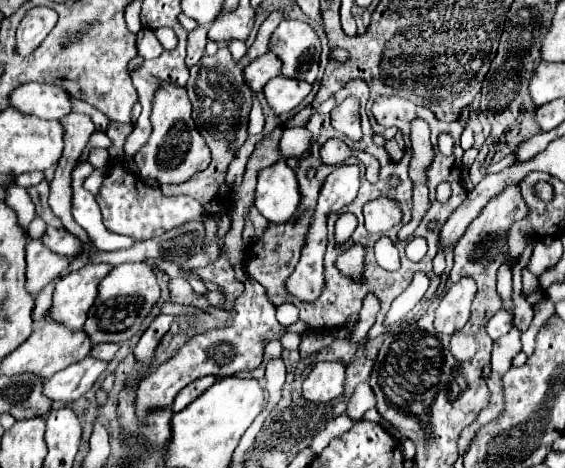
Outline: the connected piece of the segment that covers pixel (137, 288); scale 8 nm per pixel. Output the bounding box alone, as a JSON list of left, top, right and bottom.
[84,263,160,343]

